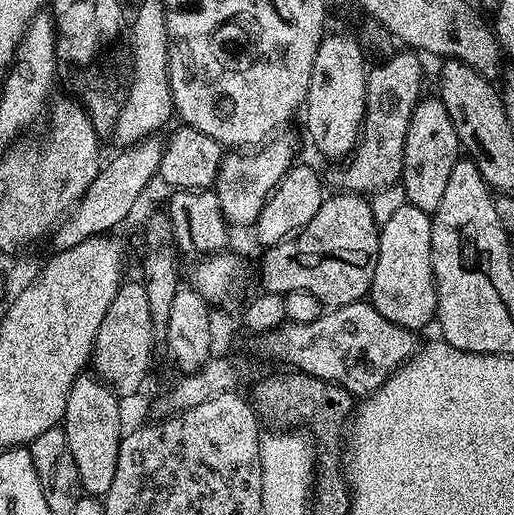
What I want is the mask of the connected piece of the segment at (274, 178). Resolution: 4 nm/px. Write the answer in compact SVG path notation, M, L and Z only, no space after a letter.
M277 136L263 148L251 152L228 152L220 161L220 171L214 187L218 196L218 204L224 213L224 219L233 227L248 226L255 223L256 217L262 212L266 200L278 183L286 176L286 172L294 164L292 158L296 150L292 142L284 136Z

